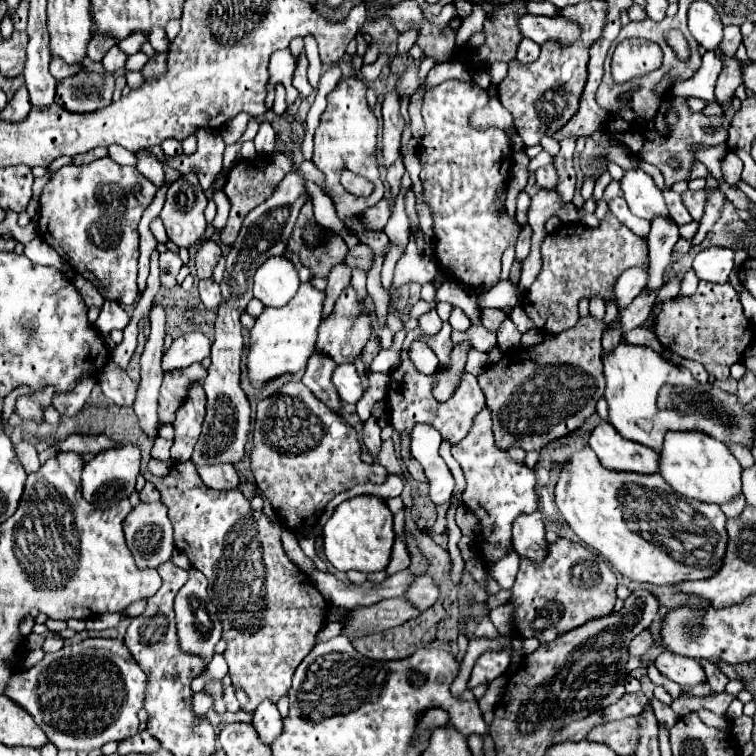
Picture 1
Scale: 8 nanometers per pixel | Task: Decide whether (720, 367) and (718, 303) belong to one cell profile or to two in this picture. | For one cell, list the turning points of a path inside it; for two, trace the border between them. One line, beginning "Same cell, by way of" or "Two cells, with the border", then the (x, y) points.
Same cell, by way of (716, 368), (719, 324)

